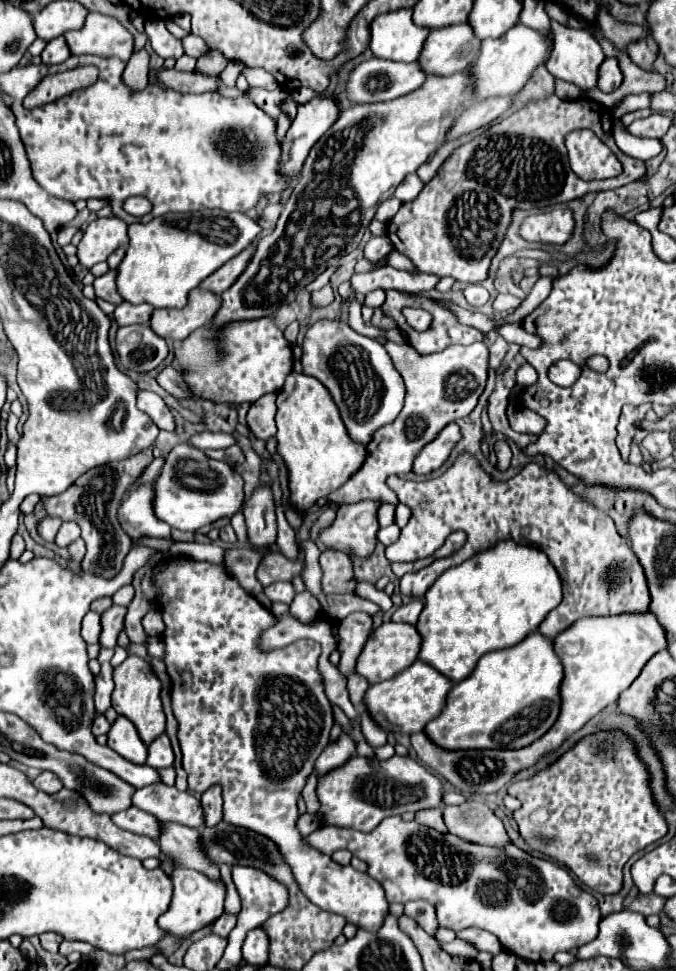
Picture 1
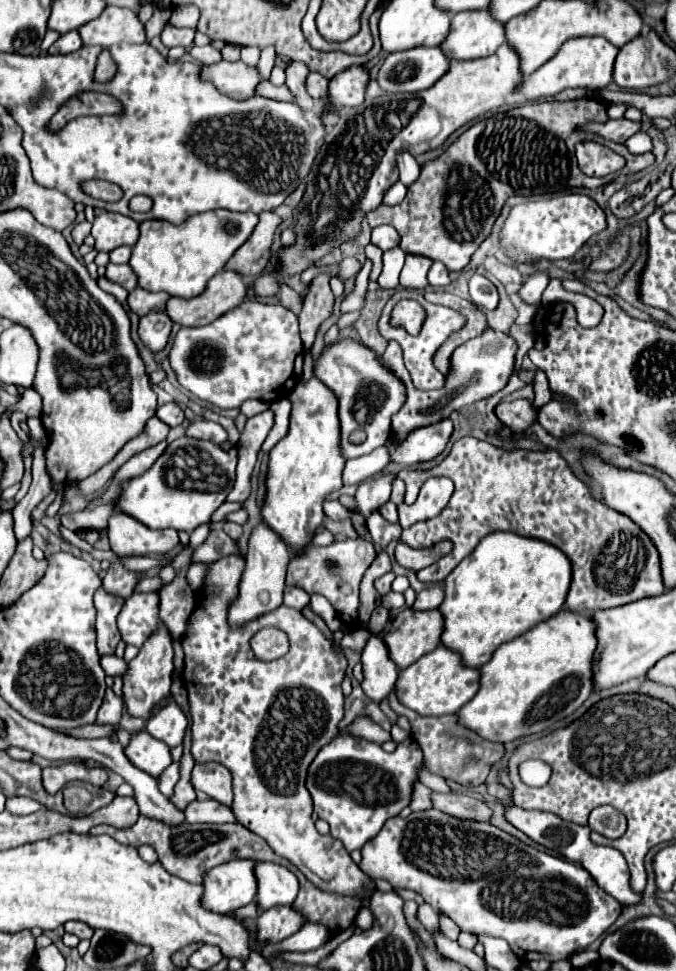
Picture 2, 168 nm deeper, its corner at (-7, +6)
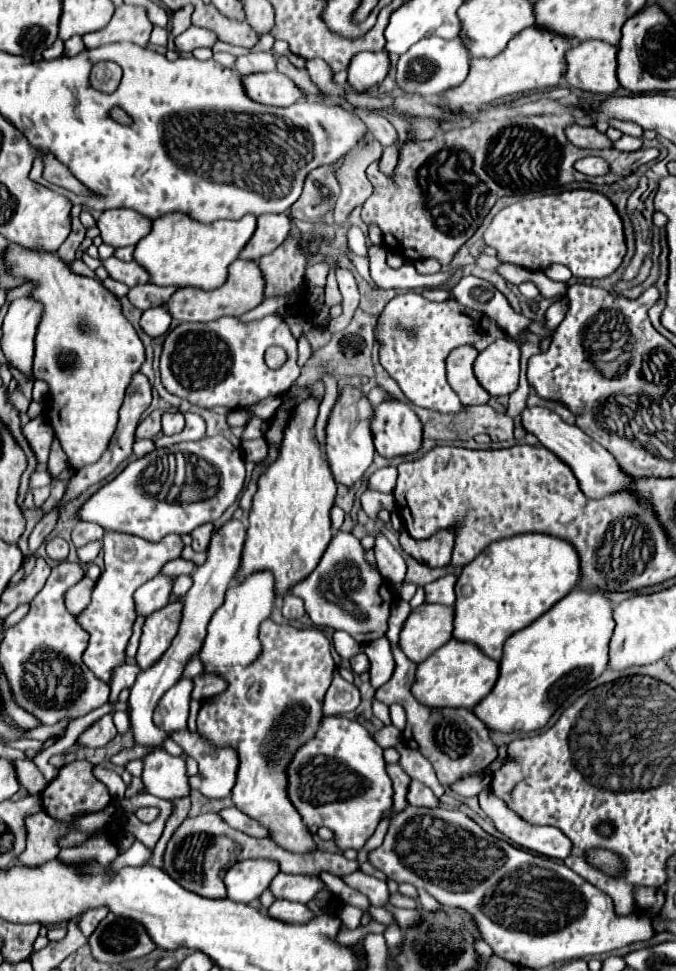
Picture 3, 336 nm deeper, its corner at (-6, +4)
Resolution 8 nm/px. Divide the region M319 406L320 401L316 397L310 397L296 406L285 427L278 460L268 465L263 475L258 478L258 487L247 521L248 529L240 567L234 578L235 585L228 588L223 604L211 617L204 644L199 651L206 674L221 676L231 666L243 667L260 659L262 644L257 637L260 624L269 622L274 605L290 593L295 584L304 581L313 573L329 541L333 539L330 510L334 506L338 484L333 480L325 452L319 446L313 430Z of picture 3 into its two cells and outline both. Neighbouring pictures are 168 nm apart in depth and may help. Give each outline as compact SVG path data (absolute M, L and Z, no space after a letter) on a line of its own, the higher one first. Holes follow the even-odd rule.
M316 397L296 406L285 427L278 460L268 465L258 478L240 567L234 578L235 585L239 585L255 572L271 572L277 601L313 573L334 535L330 510L334 506L338 484L333 480L325 452L313 430L319 406Z
M255 572L239 585L228 588L223 604L211 617L199 658L206 674L221 676L231 666L241 667L260 659L262 644L257 635L262 622L269 622L274 605L278 603L271 572Z

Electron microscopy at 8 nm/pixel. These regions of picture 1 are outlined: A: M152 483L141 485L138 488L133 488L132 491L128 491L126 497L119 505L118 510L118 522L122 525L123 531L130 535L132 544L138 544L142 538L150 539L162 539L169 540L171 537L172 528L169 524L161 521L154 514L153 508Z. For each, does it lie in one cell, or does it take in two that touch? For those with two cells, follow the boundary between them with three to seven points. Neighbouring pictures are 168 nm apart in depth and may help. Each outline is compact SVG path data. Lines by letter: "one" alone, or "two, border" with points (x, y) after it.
A: one

